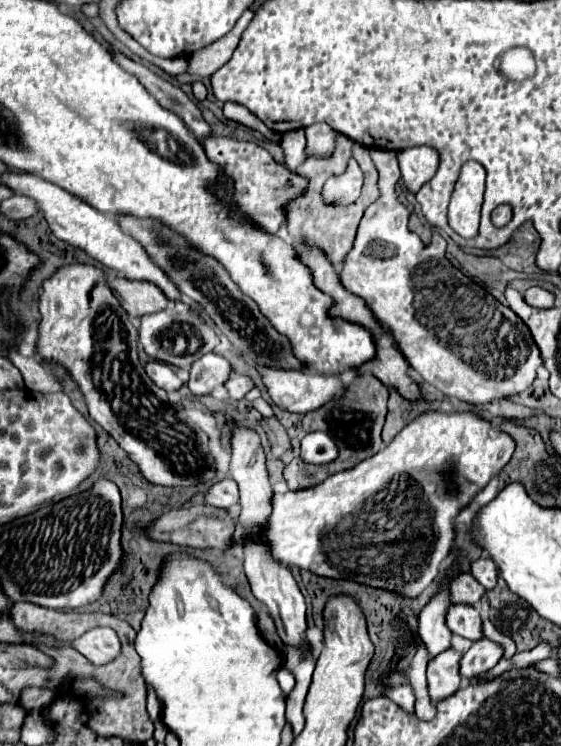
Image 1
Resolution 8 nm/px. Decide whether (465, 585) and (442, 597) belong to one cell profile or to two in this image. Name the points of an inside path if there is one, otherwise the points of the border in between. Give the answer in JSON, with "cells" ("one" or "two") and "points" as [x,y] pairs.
{"cells":"two","points":[[452,604],[450,598],[451,583],[456,578],[458,578],[459,575],[462,575],[464,573]]}

